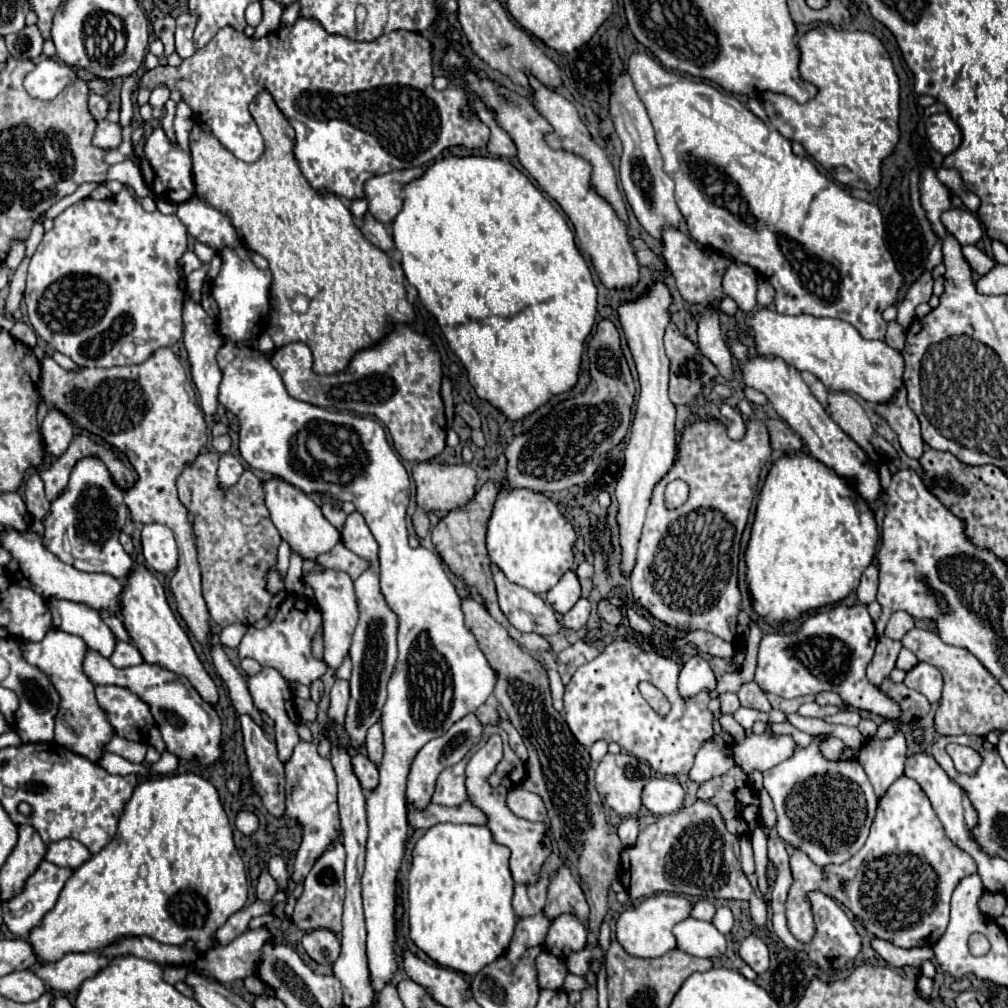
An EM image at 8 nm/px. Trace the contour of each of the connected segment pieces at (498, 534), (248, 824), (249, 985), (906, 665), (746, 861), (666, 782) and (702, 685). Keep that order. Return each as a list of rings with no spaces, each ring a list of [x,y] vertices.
[[[513,489],[497,497],[487,525],[487,551],[511,583],[537,595],[547,593],[565,571],[575,567],[575,541],[577,531],[573,523],[543,493]]]
[[[241,811],[241,813],[237,815],[235,825],[237,825],[237,829],[239,829],[241,833],[251,835],[251,833],[259,827],[259,821],[257,821],[257,817],[255,817],[253,813],[249,813],[249,811]]]
[[[257,975],[245,977],[245,979],[243,979],[243,985],[245,985],[245,989],[247,989],[251,995],[255,995],[255,997],[259,997],[261,993],[263,993],[263,995],[269,995],[269,997],[275,997],[273,991],[269,991],[269,987],[267,987]]]
[[[903,649],[903,651],[899,653],[899,657],[897,657],[897,663],[895,663],[895,667],[897,667],[897,669],[903,669],[903,671],[913,669],[915,665],[917,665],[917,659],[915,659],[915,655],[913,655],[909,649]]]
[[[741,835],[741,865],[743,865],[743,871],[747,875],[751,875],[755,871],[755,863],[753,863],[753,849],[751,849],[751,839],[749,835]]]
[[[653,777],[643,789],[643,805],[655,815],[671,815],[681,811],[685,789],[675,779]]]
[[[695,655],[681,667],[679,693],[683,697],[693,697],[703,689],[707,689],[707,691],[715,689],[715,675],[713,675],[709,663],[701,655]]]

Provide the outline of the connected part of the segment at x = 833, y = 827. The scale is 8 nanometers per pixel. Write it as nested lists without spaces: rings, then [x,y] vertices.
[[[815,735],[809,747],[763,773],[765,791],[775,805],[779,837],[821,867],[845,863],[863,847],[877,809],[877,797],[859,761],[825,759],[819,749],[825,739],[827,735]]]

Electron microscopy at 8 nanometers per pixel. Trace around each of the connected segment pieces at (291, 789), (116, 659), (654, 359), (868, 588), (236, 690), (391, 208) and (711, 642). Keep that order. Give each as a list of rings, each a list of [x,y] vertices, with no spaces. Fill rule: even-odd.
[[[299,741],[293,757],[285,763],[285,777],[287,777],[287,809],[285,815],[295,819],[301,829],[303,829],[303,841],[301,847],[295,855],[293,863],[293,883],[301,883],[307,873],[311,871],[313,863],[321,857],[321,853],[337,841],[341,827],[339,827],[339,813],[337,813],[337,779],[335,771],[329,759],[323,759],[317,753],[317,743],[315,741]]]
[[[117,641],[115,645],[115,651],[113,655],[109,657],[109,661],[115,665],[115,667],[133,667],[133,665],[139,665],[143,661],[141,653],[137,651],[137,647],[133,643],[127,643],[127,641]]]
[[[655,283],[641,299],[633,303],[623,303],[619,307],[619,321],[623,325],[629,349],[635,357],[639,373],[639,401],[631,427],[631,439],[625,447],[623,475],[617,481],[615,497],[619,503],[617,525],[619,525],[619,545],[621,545],[621,575],[629,577],[635,567],[635,553],[645,521],[645,511],[649,507],[649,497],[655,483],[669,471],[675,461],[675,405],[669,401],[669,359],[663,351],[663,333],[671,319],[669,313],[671,295],[663,283]]]
[[[869,565],[865,571],[863,571],[863,577],[861,577],[861,583],[857,587],[857,599],[859,603],[863,605],[869,605],[875,601],[875,595],[877,595],[877,583],[879,583],[879,577],[877,577],[877,567],[875,565]]]
[[[213,633],[211,635],[211,655],[213,655],[213,663],[217,673],[221,675],[221,679],[227,683],[229,687],[229,697],[233,701],[233,707],[239,715],[249,715],[259,727],[263,727],[263,719],[261,713],[257,711],[257,707],[253,705],[251,693],[247,689],[247,681],[243,675],[237,673],[237,669],[231,665],[231,661],[227,659],[221,643],[219,643],[219,635]]]
[[[411,167],[411,169],[395,169],[385,175],[367,179],[363,189],[365,189],[365,197],[369,203],[371,215],[375,215],[375,219],[379,219],[381,223],[389,225],[391,219],[395,219],[395,215],[401,211],[403,183],[417,179],[419,175],[423,175],[423,169]]]
[[[702,630],[690,631],[687,635],[673,641],[676,648],[680,648],[688,643],[695,645],[699,652],[712,655],[713,657],[731,658],[735,652],[731,643]]]

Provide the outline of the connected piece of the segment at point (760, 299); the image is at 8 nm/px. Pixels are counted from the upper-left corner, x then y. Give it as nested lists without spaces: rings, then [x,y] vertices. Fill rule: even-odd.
[[[761,281],[757,289],[757,303],[761,307],[769,307],[773,303],[773,297],[775,297],[775,289],[767,281]]]

